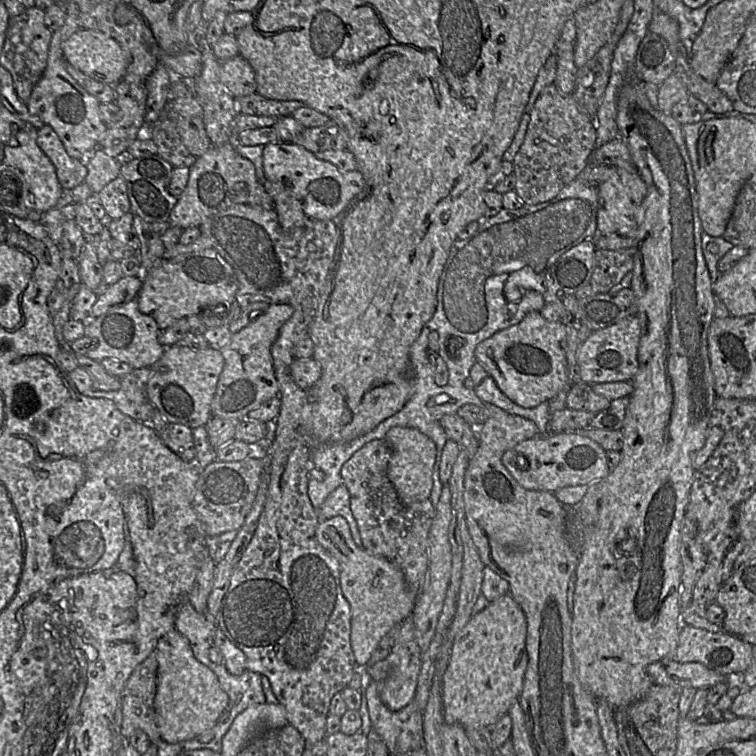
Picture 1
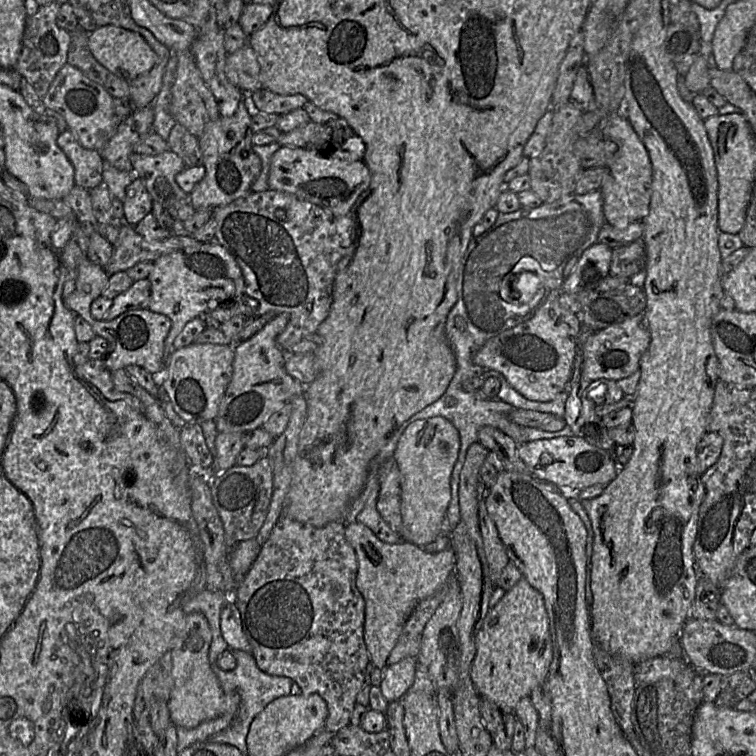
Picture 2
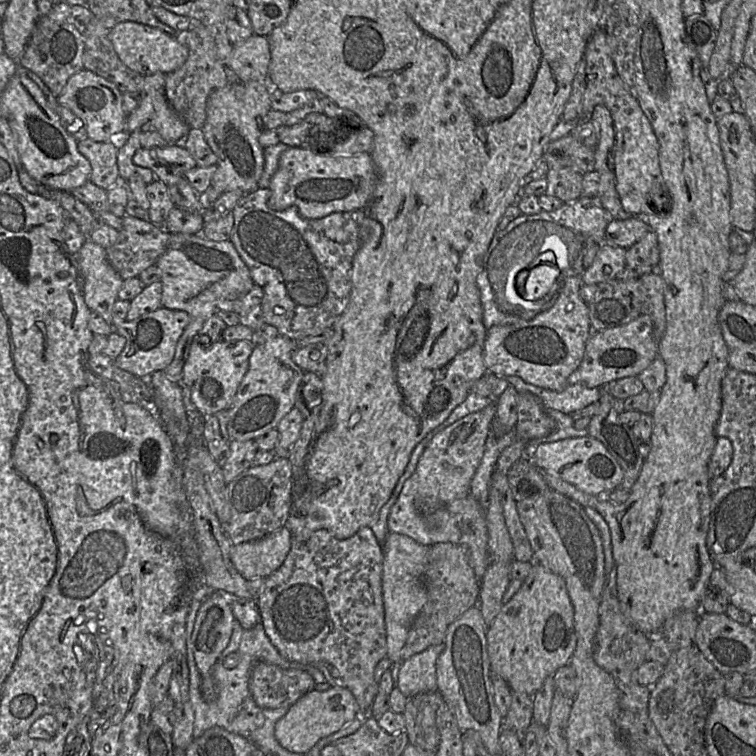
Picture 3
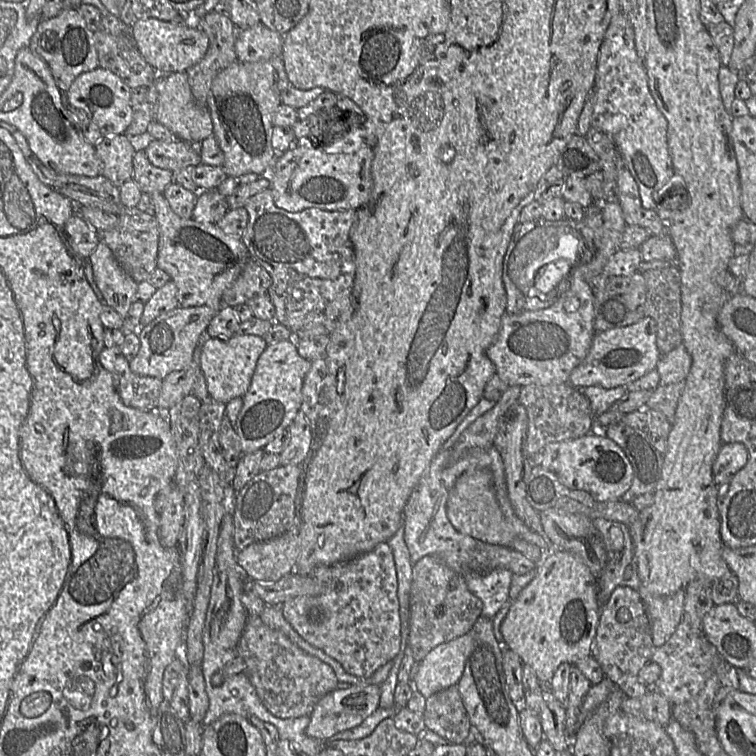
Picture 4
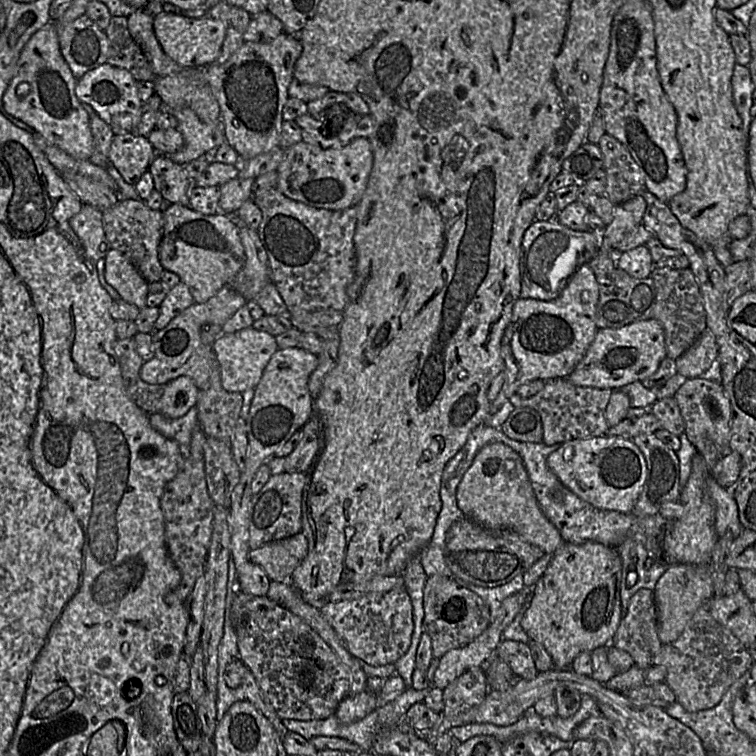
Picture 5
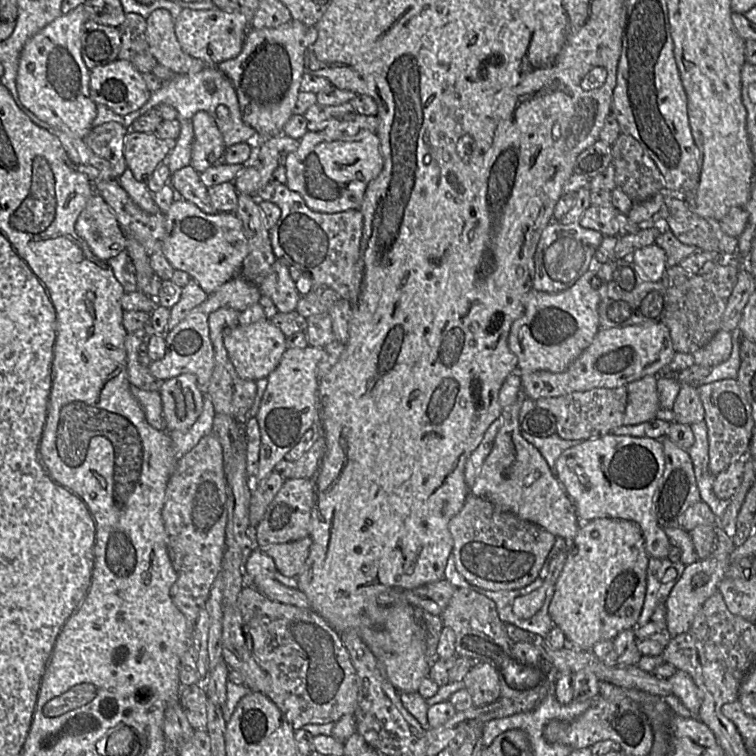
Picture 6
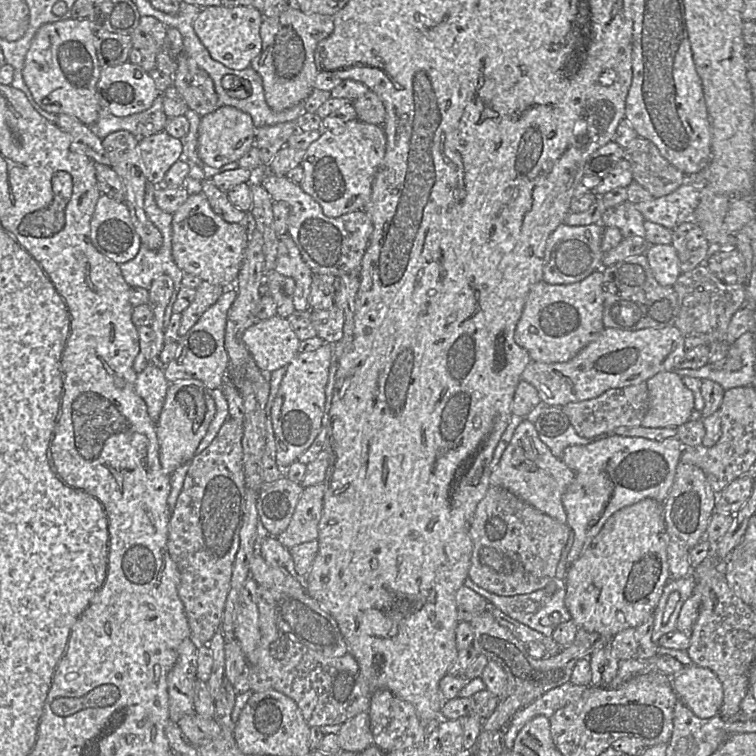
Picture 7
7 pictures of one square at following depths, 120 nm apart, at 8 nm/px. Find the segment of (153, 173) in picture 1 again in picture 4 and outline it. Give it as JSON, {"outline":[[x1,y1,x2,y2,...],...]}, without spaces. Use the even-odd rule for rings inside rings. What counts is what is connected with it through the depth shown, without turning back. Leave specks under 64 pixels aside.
{"outline":[[177,138,166,141,151,139,146,143,145,153,154,166,174,172,174,183,200,193,194,182,194,174,196,167,202,163,191,143]]}

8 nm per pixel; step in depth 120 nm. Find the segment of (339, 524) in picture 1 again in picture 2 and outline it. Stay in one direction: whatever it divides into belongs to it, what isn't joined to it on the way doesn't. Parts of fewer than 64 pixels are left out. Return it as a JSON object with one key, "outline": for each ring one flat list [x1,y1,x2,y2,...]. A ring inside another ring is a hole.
{"outline":[[347,522,345,537,357,556,356,586,365,601,364,642,370,663,381,669,386,667,405,623,417,605,454,575,456,554,452,548,434,553,414,543,386,543,367,526,355,522]]}

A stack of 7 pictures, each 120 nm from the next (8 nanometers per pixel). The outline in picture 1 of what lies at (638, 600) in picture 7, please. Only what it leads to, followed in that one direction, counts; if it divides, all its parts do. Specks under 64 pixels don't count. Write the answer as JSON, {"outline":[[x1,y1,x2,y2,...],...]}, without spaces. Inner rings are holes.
{"outline":[[509,593,491,602,488,607,482,612,473,615,471,620,469,620,456,635,451,649,450,660,447,669,443,675,442,709,444,723,459,724,464,727,467,731,468,729,491,727,501,717,508,715,510,708,512,707,515,701,518,701,519,695,522,692,524,675,528,664,528,654,526,650,526,633,527,624,525,614,521,607,516,603,516,601,511,597]]}

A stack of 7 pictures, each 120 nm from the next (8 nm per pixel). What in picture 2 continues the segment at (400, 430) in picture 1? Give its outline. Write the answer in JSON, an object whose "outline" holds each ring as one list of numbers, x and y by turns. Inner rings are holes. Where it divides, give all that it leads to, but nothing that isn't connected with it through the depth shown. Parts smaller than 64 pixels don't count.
{"outline":[[443,417,410,422,394,451,399,468,402,537,420,547,446,531,446,512,451,501,451,476,459,456,459,433]]}

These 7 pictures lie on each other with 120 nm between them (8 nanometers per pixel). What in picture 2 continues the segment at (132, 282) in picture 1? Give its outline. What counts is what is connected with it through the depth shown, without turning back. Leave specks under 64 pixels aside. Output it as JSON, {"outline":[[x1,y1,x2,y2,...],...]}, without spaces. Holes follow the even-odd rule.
{"outline":[[147,278,134,281,126,291,113,298,111,307,103,315,104,320,112,320,129,310,146,309,150,295,151,283]]}

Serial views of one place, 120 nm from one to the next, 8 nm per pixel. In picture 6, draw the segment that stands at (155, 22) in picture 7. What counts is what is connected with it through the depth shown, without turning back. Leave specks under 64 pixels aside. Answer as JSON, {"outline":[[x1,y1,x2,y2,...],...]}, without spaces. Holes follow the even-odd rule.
{"outline":[[134,13,126,14,119,27,121,47,118,59,131,62,143,75,152,72,157,64,146,40,146,27,146,18]]}

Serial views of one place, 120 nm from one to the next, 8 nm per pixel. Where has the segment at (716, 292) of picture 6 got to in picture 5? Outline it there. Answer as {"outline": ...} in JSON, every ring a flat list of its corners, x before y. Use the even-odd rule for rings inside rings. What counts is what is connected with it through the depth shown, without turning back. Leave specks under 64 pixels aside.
{"outline":[[654,267,650,274,656,289,653,318,661,323,665,334,667,358,676,360,707,329,706,311,698,281,691,269]]}

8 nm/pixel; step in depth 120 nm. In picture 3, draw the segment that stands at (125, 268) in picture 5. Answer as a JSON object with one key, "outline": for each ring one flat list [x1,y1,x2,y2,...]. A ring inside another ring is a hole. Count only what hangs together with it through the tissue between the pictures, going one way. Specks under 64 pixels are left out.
{"outline":[[87,239,77,253,84,284,82,295,92,313,101,315,111,324,114,303,123,284,119,274,107,260,106,248]]}

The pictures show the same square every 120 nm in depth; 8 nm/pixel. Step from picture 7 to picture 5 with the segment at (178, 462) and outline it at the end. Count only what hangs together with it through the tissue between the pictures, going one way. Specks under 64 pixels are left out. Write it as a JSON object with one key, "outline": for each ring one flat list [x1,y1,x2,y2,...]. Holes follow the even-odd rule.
{"outline":[[179,376,164,385,160,413,168,418,181,418,196,406,199,389,188,376]]}

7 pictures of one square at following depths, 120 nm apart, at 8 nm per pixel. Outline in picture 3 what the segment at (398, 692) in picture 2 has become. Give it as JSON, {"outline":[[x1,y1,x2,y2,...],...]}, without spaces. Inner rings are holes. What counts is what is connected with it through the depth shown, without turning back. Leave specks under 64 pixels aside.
{"outline":[[434,645,403,661,396,688,407,697,437,690,436,661,441,651,441,645]]}

